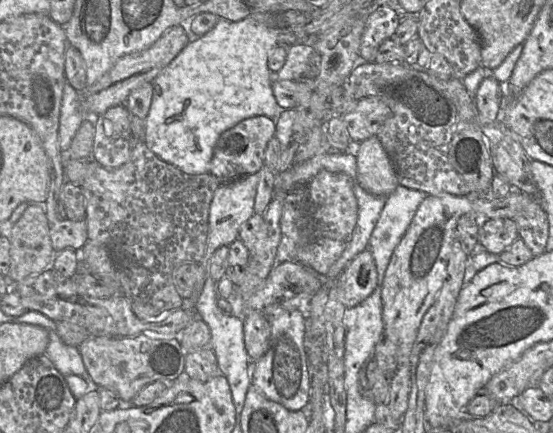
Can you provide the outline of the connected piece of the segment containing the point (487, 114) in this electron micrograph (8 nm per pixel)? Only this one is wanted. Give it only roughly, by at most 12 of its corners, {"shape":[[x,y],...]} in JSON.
{"shape":[[492,75],[474,100],[481,125],[498,120],[504,85]]}

